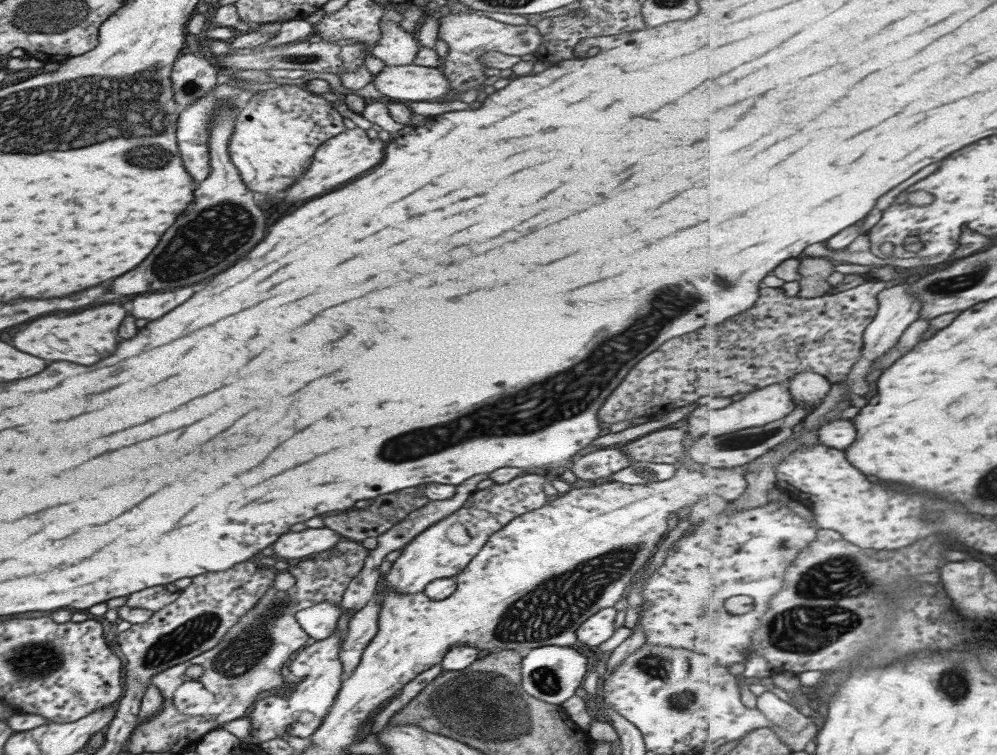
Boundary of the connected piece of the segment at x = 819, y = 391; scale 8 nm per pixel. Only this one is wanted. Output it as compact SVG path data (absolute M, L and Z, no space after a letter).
M801 371L789 380L789 389L794 399L815 408L825 402L833 385L826 376L807 371Z

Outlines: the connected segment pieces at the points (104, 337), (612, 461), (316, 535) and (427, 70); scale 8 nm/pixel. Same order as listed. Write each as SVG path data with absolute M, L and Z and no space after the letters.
M103 304L93 310L83 310L79 314L69 314L69 316L45 316L39 320L29 322L23 330L19 330L13 338L11 344L13 348L33 354L35 358L47 358L47 360L65 360L81 366L91 366L97 362L97 358L105 358L115 350L115 336L117 336L117 326L121 324L125 316L125 310L115 304Z
M611 446L594 450L577 458L569 471L581 480L599 480L630 465L633 465L631 459L618 447Z
M307 528L303 532L289 532L277 538L273 542L273 557L285 560L289 563L305 559L306 556L312 556L329 550L335 546L341 539L334 530L327 528Z
M406 64L381 68L372 77L373 86L387 101L433 101L449 92L447 79L435 67Z

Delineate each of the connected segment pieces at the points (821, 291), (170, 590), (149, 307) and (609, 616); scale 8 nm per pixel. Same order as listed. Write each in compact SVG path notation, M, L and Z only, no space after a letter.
M802 257L800 273L801 289L797 293L801 298L817 298L827 295L834 287L827 282L827 276L835 272L835 265L824 257Z
M161 584L161 586L151 586L139 592L133 592L127 596L127 602L124 606L127 608L141 608L156 612L161 608L174 602L180 590L173 584Z
M179 288L179 290L171 290L171 292L159 292L159 294L141 294L135 296L131 300L131 314L135 318L145 318L145 320L155 320L159 316L163 316L165 312L169 312L171 308L179 306L181 302L185 302L189 296L193 294L193 290L187 288Z
M613 607L603 608L595 612L593 616L586 618L575 630L576 639L581 644L595 646L605 642L613 634L613 622L615 622L616 611Z

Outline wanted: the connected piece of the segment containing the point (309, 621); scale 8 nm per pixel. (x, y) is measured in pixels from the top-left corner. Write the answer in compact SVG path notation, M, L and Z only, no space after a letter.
M319 602L315 606L305 608L304 611L299 610L296 613L296 621L307 635L315 641L320 641L335 630L340 614L339 604L335 606L329 602Z

